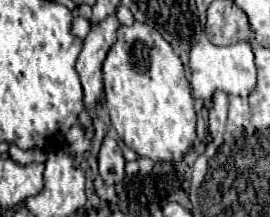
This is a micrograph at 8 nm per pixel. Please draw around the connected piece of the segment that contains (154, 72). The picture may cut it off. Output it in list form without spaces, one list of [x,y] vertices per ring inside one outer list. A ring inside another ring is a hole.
[[[135,21],[133,25],[121,25],[117,29],[117,41],[109,49],[103,63],[103,85],[105,85],[105,107],[109,109],[111,125],[119,139],[131,147],[137,155],[149,157],[153,161],[173,161],[185,155],[195,141],[195,109],[191,85],[183,73],[183,63],[175,55],[173,47],[161,37],[161,33],[145,23]]]

